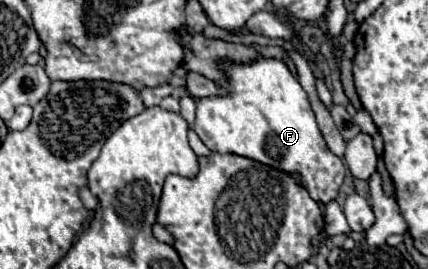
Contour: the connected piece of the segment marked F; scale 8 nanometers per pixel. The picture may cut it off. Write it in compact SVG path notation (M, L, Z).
M262 59L250 65L224 61L220 69L228 75L228 95L196 101L194 131L202 143L214 153L242 155L296 177L314 201L324 205L336 201L346 175L344 163L328 149L308 97L286 63L278 59Z

